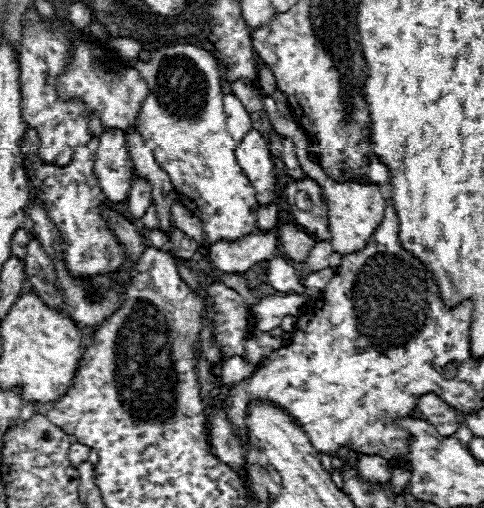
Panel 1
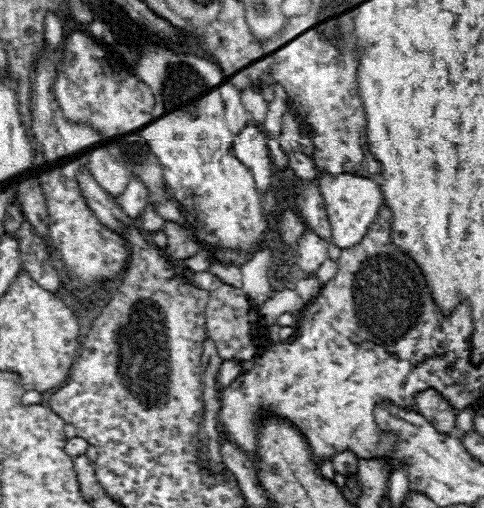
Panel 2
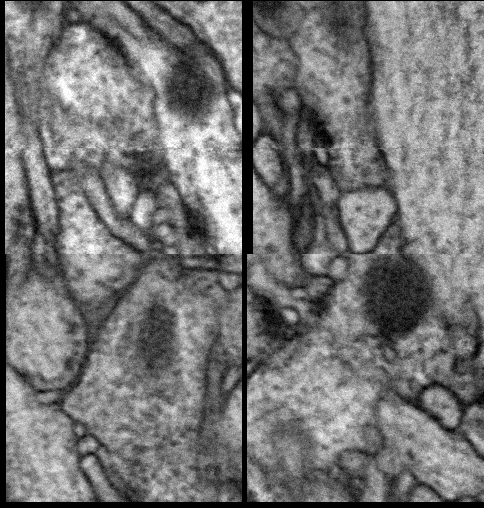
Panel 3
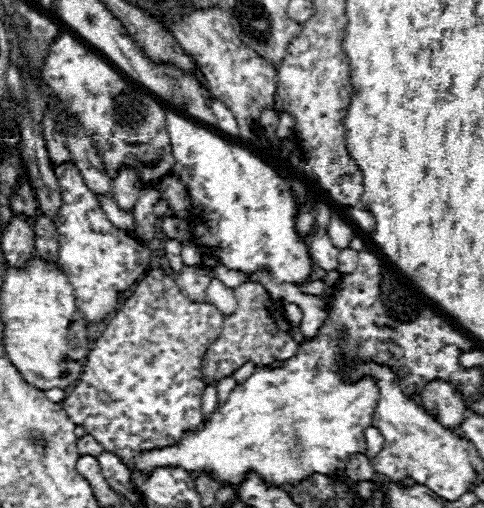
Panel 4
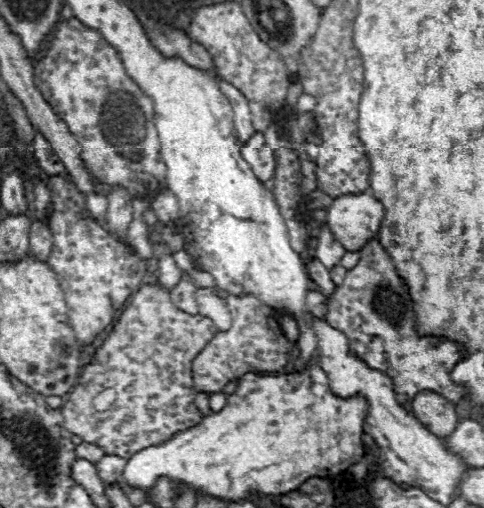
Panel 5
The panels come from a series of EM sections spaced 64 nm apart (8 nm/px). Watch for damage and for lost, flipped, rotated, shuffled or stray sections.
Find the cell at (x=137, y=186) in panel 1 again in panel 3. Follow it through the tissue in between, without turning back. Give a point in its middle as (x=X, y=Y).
(x=143, y=214)

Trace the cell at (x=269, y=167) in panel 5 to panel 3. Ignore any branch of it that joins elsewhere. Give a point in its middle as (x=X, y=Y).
(x=265, y=155)

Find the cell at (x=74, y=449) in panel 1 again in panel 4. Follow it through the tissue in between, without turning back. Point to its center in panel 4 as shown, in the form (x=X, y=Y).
(x=88, y=445)

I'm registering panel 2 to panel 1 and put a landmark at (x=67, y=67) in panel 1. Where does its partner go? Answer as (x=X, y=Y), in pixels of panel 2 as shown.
(x=71, y=75)

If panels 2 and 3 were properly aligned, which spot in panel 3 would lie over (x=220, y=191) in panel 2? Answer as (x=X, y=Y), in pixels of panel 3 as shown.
(x=228, y=196)

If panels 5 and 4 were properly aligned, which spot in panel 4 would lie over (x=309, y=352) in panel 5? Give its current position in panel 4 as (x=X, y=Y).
(x=317, y=342)

